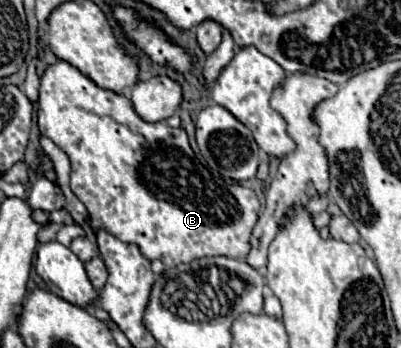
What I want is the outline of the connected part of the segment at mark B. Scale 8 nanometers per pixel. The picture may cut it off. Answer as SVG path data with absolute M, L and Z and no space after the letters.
M66 61L50 65L40 81L38 103L40 133L50 137L70 159L70 189L84 203L92 229L108 229L120 241L140 247L150 259L160 259L168 269L200 257L232 257L244 261L250 251L250 235L258 221L260 201L256 193L238 183L214 185L208 169L194 155L182 127L172 129L164 121L148 123L136 115L126 95L98 87Z

